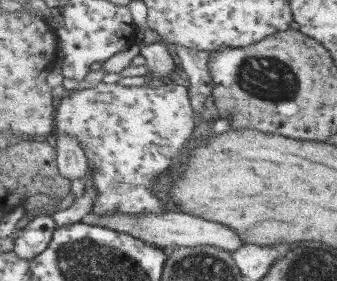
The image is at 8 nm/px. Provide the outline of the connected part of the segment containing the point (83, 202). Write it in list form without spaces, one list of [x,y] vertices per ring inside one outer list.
[[[92,168],[87,172],[84,178],[84,192],[79,199],[75,199],[67,209],[52,213],[57,228],[68,226],[68,224],[81,223],[83,218],[93,211],[96,197],[99,195],[99,190],[94,184],[94,173]]]

